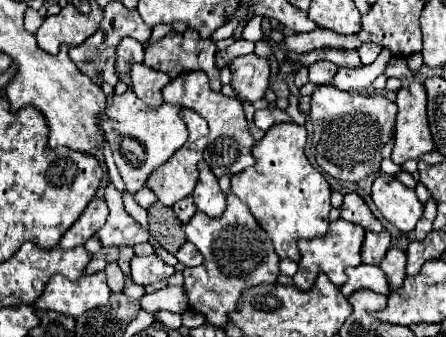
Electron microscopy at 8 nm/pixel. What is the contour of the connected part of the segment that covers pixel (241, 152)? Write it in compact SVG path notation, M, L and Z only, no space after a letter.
M192 71L192 73L178 75L170 85L166 85L162 89L162 99L166 103L194 109L196 113L200 113L208 121L210 137L208 137L208 147L204 149L204 161L208 163L208 167L212 169L212 173L216 177L222 177L226 173L236 175L236 173L244 171L246 167L254 165L254 157L252 157L254 139L248 131L246 115L244 115L240 101L236 101L236 97L226 97L222 93L214 93L208 85L206 73Z

